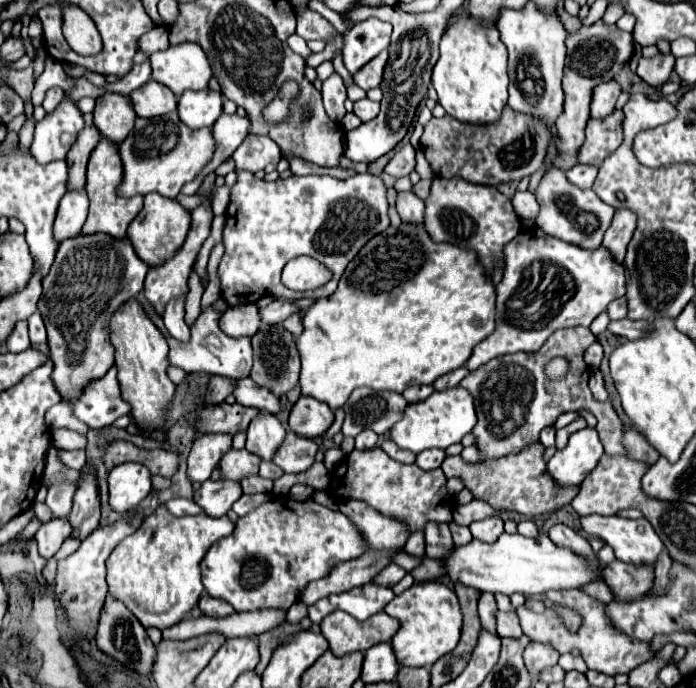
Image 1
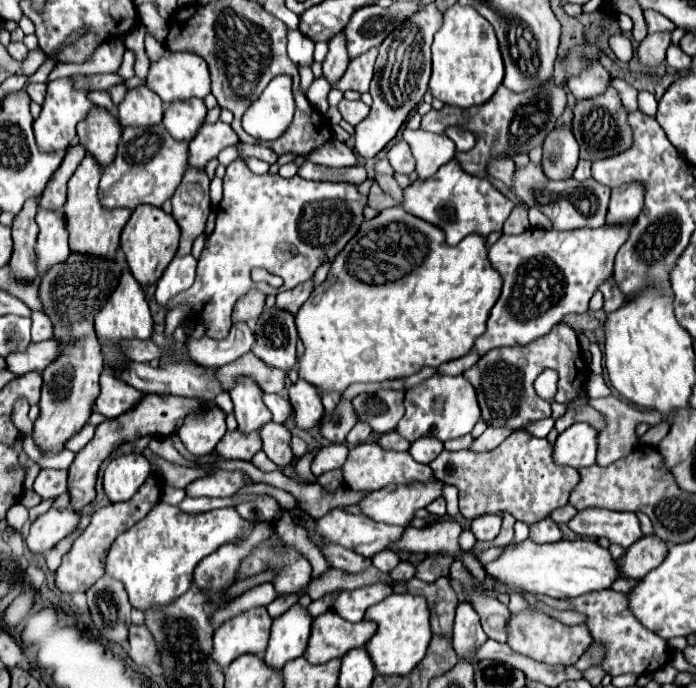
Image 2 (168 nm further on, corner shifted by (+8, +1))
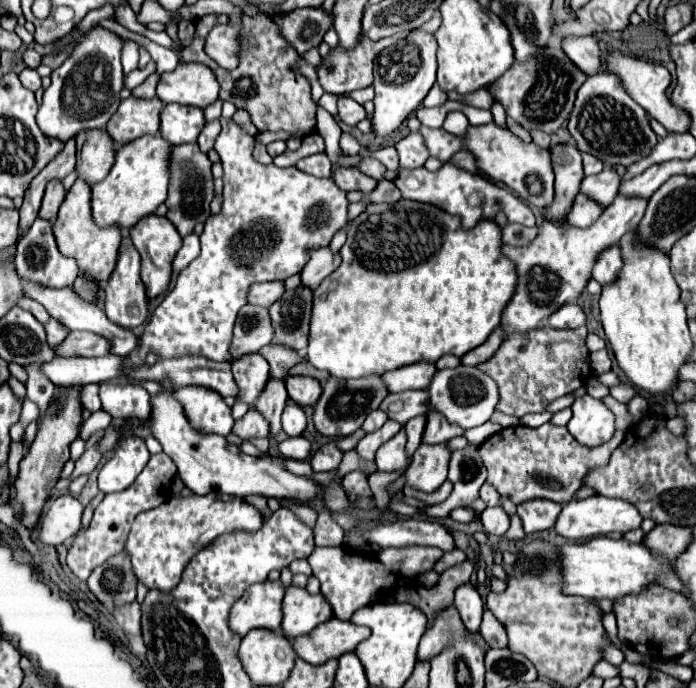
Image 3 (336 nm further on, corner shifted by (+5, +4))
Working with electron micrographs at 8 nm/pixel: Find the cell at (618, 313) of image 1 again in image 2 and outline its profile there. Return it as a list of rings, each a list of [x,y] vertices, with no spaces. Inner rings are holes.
[[[608,279],[608,283],[604,283],[604,287],[600,287],[600,291],[604,293],[604,311],[606,313],[612,313],[624,305],[624,295],[620,295],[620,289],[616,287],[616,283],[612,283],[612,279]]]

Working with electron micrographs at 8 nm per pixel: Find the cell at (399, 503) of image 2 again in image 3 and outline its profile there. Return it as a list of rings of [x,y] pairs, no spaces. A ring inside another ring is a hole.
[[[447,442],[421,444],[415,450],[413,462],[405,472],[407,484],[423,492],[437,490],[447,480],[449,458],[451,458],[451,450],[447,448]]]

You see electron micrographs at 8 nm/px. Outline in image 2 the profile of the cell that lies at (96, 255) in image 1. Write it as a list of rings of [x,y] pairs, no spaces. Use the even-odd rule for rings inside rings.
[[[70,253],[64,263],[52,265],[44,275],[40,275],[38,297],[42,303],[42,313],[50,317],[52,327],[54,327],[54,341],[60,347],[58,359],[54,359],[42,371],[44,385],[42,385],[42,399],[38,403],[40,417],[34,423],[34,441],[40,449],[48,449],[48,451],[64,449],[64,443],[86,425],[92,413],[92,403],[98,395],[98,377],[104,369],[104,357],[100,353],[100,343],[94,333],[94,317],[108,301],[108,295],[112,295],[112,291],[118,287],[120,275],[122,275],[122,267],[114,259],[100,257],[100,255],[88,255],[88,253]]]

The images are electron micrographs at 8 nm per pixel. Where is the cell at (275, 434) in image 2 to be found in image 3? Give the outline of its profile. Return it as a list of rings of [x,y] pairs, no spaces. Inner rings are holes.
[[[269,376],[263,392],[255,400],[255,408],[259,412],[263,412],[263,416],[269,420],[271,434],[281,432],[281,414],[283,414],[283,408],[287,406],[287,402],[289,402],[289,396],[287,396],[283,380]]]

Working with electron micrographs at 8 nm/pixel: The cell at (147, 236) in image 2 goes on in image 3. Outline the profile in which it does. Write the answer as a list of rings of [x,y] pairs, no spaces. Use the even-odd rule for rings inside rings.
[[[147,216],[147,220],[141,220],[139,224],[135,224],[135,228],[129,232],[131,234],[131,240],[135,244],[135,248],[139,250],[141,254],[141,280],[147,288],[147,298],[157,298],[161,292],[167,290],[169,282],[171,282],[171,262],[175,258],[175,252],[179,250],[179,244],[181,244],[181,236],[179,232],[175,230],[175,226],[167,220],[167,218],[161,218],[161,216]]]

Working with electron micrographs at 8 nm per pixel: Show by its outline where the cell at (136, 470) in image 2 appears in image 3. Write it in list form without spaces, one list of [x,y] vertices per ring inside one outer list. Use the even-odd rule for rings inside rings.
[[[121,436],[113,456],[99,472],[99,490],[107,494],[129,488],[139,472],[145,468],[147,460],[149,450],[145,446],[145,440],[137,436]]]

